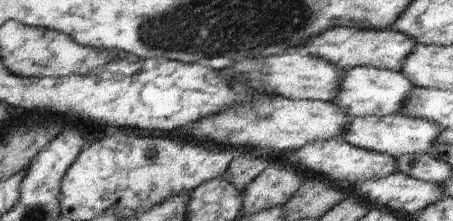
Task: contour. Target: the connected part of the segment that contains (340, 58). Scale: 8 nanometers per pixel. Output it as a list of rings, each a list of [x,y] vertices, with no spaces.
[[[330,27],[313,39],[308,39],[301,43],[301,46],[308,49],[308,53],[315,57],[320,57],[334,67],[338,67],[342,72],[358,66],[369,66],[374,68],[400,71],[404,59],[410,55],[414,47],[414,39],[404,35],[404,33],[386,30],[360,30],[350,27]]]

